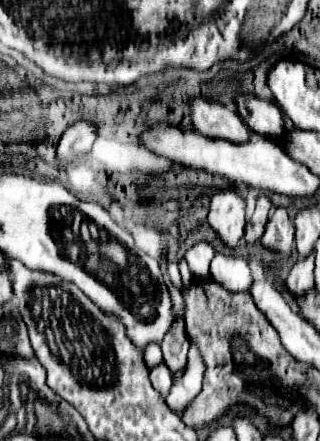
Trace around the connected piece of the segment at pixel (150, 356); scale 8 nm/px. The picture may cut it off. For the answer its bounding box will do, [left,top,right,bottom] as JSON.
[145,343,163,369]

